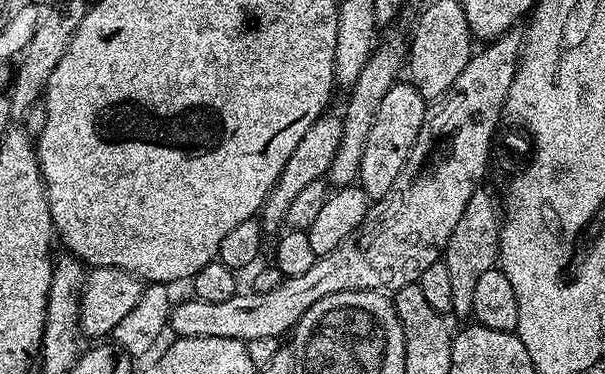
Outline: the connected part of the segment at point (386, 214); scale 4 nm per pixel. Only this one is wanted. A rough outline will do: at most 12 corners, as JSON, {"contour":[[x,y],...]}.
{"contour":[[515,26],[427,107],[392,190],[276,290],[170,309],[178,338],[278,340],[328,294],[443,259],[486,176]]}

